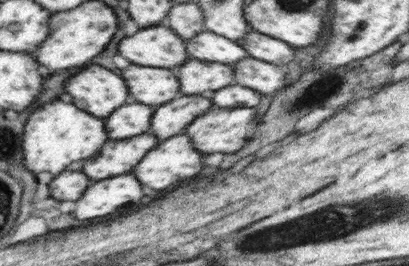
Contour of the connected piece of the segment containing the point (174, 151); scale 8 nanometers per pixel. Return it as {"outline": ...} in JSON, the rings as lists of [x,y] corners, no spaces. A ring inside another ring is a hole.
{"outline":[[[186,134],[164,140],[156,150],[150,150],[150,156],[136,166],[136,178],[154,190],[166,190],[178,186],[184,180],[190,180],[202,172],[202,154],[194,148],[192,140],[188,142]]]}

